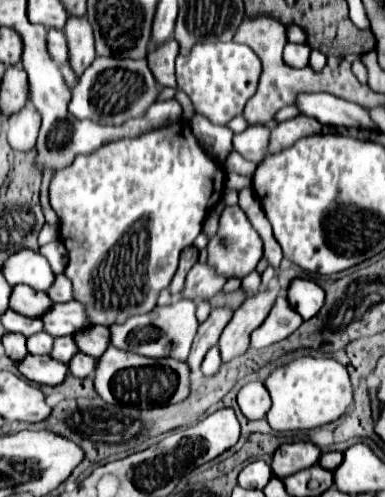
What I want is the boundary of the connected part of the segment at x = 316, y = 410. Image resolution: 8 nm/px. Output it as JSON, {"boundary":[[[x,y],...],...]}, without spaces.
{"boundary":[[[303,356],[287,366],[277,368],[267,380],[265,388],[271,394],[273,406],[267,414],[267,422],[275,432],[311,430],[325,426],[341,418],[353,402],[353,390],[347,370],[333,358]]]}

